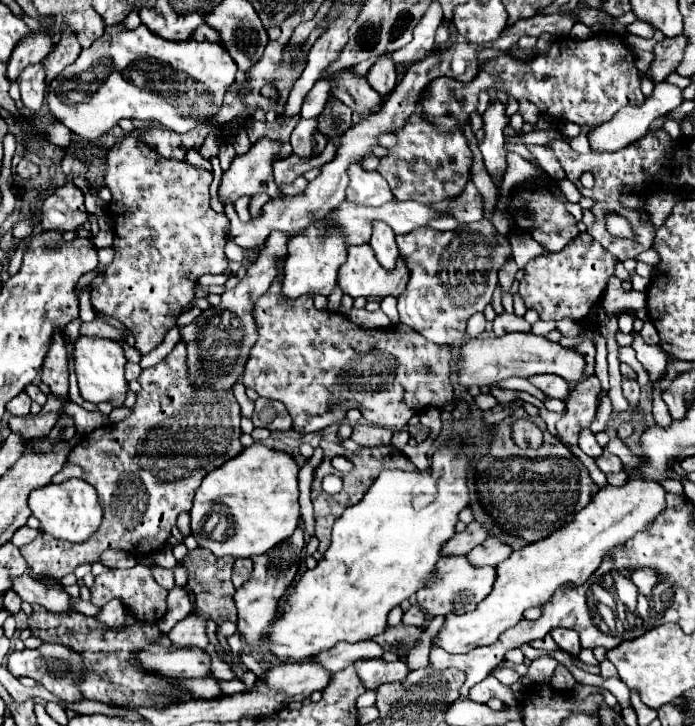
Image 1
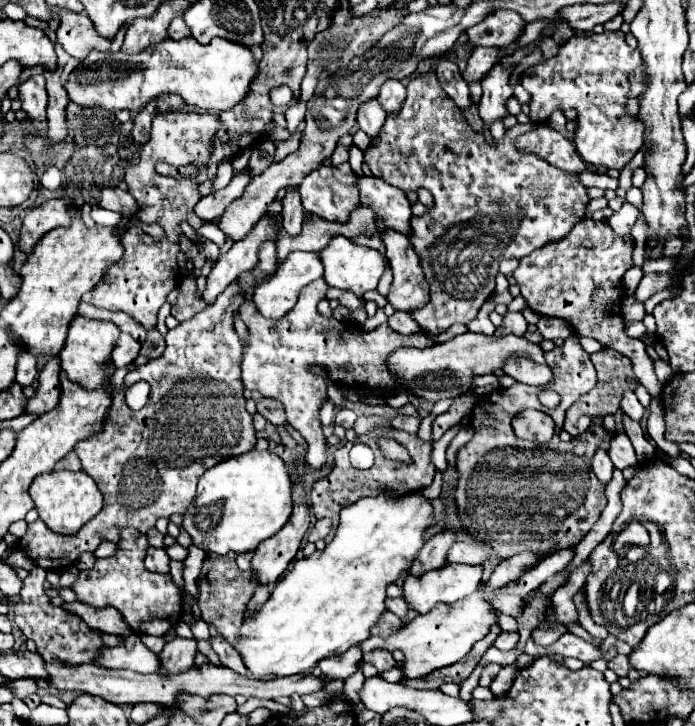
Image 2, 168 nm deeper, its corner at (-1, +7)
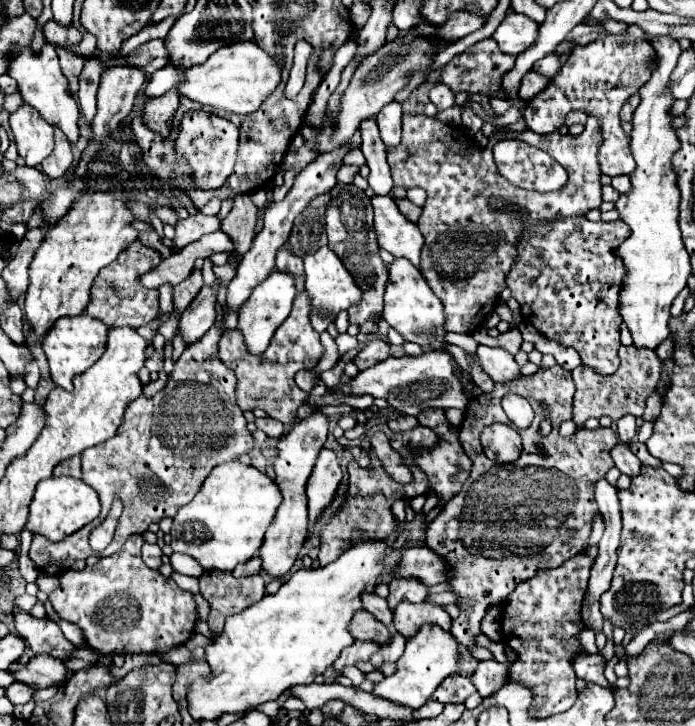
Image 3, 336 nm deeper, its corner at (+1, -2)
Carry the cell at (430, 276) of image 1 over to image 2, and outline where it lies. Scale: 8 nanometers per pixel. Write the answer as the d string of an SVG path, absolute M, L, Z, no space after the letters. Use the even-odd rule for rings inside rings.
M427 71L417 73L407 81L407 97L399 113L387 115L379 139L375 139L375 143L365 149L365 163L371 167L373 175L387 179L391 185L401 187L403 191L427 189L435 199L435 207L429 213L411 217L409 235L431 291L429 303L409 313L419 323L419 327L433 337L445 333L453 323L469 323L477 315L481 305L493 295L495 275L499 273L499 263L503 259L523 259L531 251L563 239L573 229L573 225L585 217L589 197L587 189L577 181L575 173L559 171L551 163L539 157L529 157L527 153L519 153L515 149L517 137L527 133L531 127L531 123L517 123L507 131L503 141L487 143L481 133L471 129L463 117L463 111L441 89L435 73Z

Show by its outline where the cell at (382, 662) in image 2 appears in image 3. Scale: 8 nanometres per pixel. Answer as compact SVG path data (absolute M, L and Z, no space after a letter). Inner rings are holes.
M395 634L389 644L381 646L381 648L372 655L370 662L375 669L378 669L385 660L387 660L387 662L395 662L395 660L403 654L403 648L405 648L405 638L403 638L401 634Z

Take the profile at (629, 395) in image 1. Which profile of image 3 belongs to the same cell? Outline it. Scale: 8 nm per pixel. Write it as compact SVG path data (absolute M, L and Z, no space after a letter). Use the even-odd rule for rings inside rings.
M623 416L623 418L617 422L617 434L619 434L619 440L621 440L623 444L631 444L633 438L637 436L635 418L633 418L633 416Z

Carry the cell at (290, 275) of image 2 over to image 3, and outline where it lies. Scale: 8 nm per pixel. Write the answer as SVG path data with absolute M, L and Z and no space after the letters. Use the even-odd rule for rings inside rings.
M273 272L267 280L263 280L251 292L249 300L245 300L245 304L241 304L241 308L237 310L237 330L243 334L243 342L245 342L247 352L251 356L259 356L261 352L267 350L275 330L281 326L285 316L289 316L291 306L293 306L293 298L295 298L293 276L285 276L281 272Z

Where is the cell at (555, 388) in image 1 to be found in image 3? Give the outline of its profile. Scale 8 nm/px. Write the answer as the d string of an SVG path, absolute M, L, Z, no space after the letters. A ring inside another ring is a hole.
M479 346L475 350L483 372L487 372L495 382L509 382L519 378L519 366L515 358L501 350L501 348L489 348L489 346Z

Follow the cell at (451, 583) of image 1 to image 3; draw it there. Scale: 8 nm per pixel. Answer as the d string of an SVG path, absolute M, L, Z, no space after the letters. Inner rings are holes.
M401 602L399 608L395 610L393 624L399 634L403 634L405 638L411 638L421 630L423 624L437 624L439 628L449 630L451 618L441 606L433 606L427 602L421 602L421 604Z

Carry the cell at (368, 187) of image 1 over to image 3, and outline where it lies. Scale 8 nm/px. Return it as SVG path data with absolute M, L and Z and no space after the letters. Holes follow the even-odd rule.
M375 196L371 198L371 204L375 210L375 232L379 246L391 252L393 258L407 258L419 268L423 234L417 224L409 222L389 196Z

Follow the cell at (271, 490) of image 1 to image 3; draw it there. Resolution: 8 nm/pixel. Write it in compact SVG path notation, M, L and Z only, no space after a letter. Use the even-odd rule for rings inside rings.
M239 460L221 464L207 476L197 496L175 514L171 548L193 556L205 570L233 570L257 554L279 504L281 492L267 474Z

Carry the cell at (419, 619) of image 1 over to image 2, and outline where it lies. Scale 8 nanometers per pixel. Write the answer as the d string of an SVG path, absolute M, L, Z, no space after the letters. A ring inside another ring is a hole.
M387 597L387 609L401 619L405 619L407 613L409 613L409 605L405 603L405 599L389 599Z

